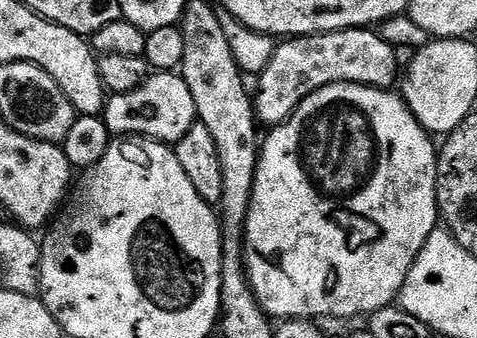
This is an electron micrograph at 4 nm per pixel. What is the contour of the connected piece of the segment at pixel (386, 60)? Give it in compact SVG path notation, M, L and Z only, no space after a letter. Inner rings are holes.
M366 27L334 30L333 33L300 35L278 43L269 64L259 76L259 90L253 105L256 119L276 126L290 118L308 88L335 82L392 87L397 76L396 49L382 35ZM282 42L285 42L282 44Z

